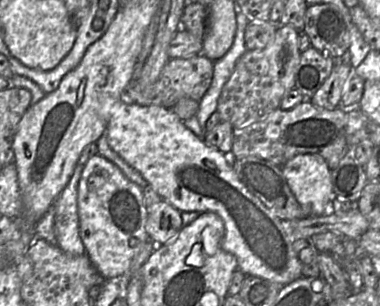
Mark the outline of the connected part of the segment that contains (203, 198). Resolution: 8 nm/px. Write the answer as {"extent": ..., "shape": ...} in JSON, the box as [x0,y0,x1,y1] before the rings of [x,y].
{"extent":[105,99,302,286],"shape":[[[120,99],[110,108],[105,135],[109,146],[136,169],[163,200],[181,212],[218,214],[224,223],[221,247],[236,257],[238,268],[245,275],[260,277],[280,286],[302,277],[302,265],[293,247],[295,239],[288,232],[285,220],[277,217],[241,182],[232,166],[233,155],[222,153],[196,136],[171,109],[127,104]]]}

